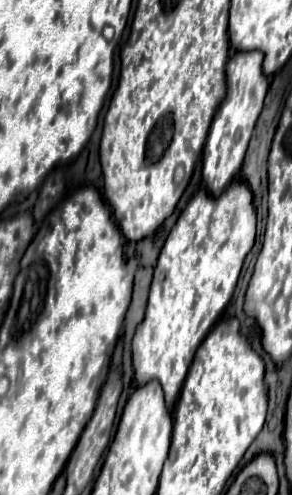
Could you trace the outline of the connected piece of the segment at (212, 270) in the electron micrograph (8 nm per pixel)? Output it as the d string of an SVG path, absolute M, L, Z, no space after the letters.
M233 183L217 199L213 195L207 195L205 191L199 191L189 201L185 211L179 215L175 227L171 229L155 267L149 305L143 321L137 327L131 347L137 385L145 385L147 381L157 379L163 385L169 409L173 409L173 405L177 403L183 379L187 375L187 369L191 365L191 359L199 343L207 337L207 331L211 331L211 327L219 321L221 313L231 301L243 261L251 251L253 241L255 241L255 209L253 209L253 195L245 183Z

